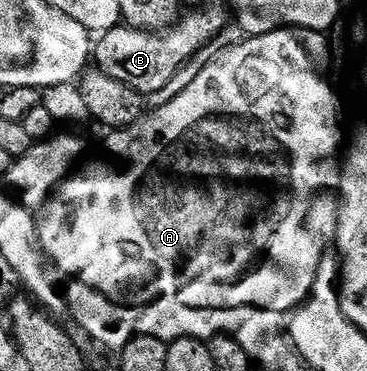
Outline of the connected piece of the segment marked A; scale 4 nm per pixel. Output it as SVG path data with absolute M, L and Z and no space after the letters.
M283 29L281 31L273 31L272 33L264 33L253 37L243 38L243 43L238 43L235 47L230 47L227 51L222 51L178 96L167 98L162 108L151 111L145 117L138 120L130 127L115 130L106 139L106 151L110 156L107 157L106 163L98 163L95 167L87 169L83 175L74 173L69 176L55 190L54 194L46 200L41 208L40 214L36 219L36 230L38 232L38 245L42 249L43 256L51 264L54 263L66 275L71 275L74 279L79 279L86 287L91 287L94 291L99 291L106 299L115 299L118 303L123 303L126 309L142 308L147 305L157 304L159 301L165 301L167 304L177 304L179 307L187 307L190 311L205 313L207 311L236 311L239 309L257 309L259 311L276 311L279 313L289 313L298 307L310 296L310 290L314 287L314 278L318 272L318 266L322 260L322 256L327 254L328 244L331 242L332 236L336 230L336 199L332 194L332 176L336 171L335 156L340 151L340 128L336 118L336 91L328 80L322 76L322 71L318 68L318 63L314 60L314 55L310 52L310 47L302 39L303 36L294 29Z

